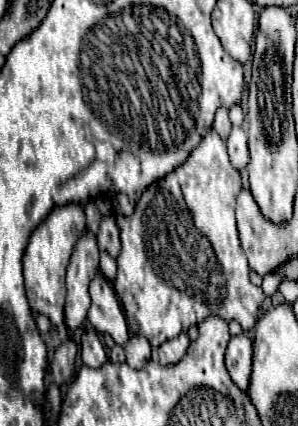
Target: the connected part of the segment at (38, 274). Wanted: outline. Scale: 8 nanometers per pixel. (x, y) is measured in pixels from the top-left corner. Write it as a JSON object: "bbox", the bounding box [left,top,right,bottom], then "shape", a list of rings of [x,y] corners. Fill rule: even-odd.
{"bbox":[23,205,85,341],"shape":[[[63,205],[55,207],[47,219],[33,231],[25,257],[23,257],[23,275],[25,275],[25,289],[29,297],[29,305],[33,311],[43,313],[51,319],[55,325],[58,337],[65,341],[68,338],[68,330],[63,317],[63,305],[65,305],[65,269],[73,251],[73,245],[77,239],[85,233],[85,213],[81,205]]]}

